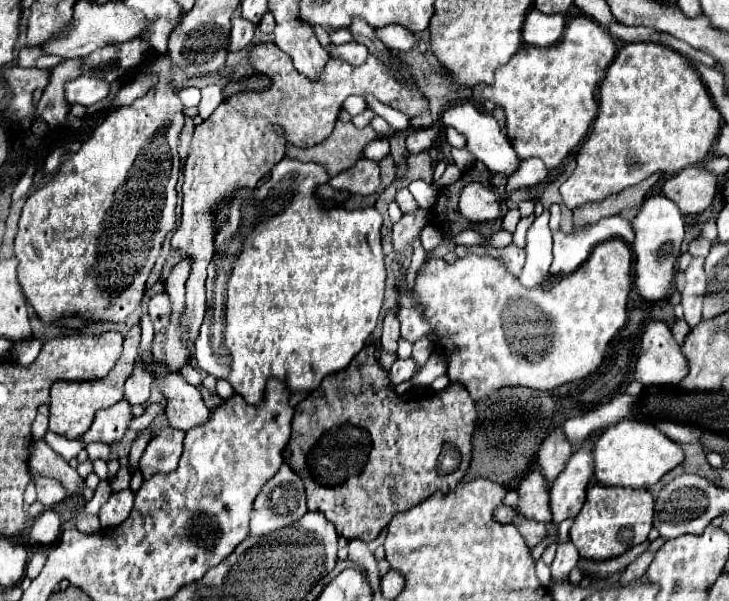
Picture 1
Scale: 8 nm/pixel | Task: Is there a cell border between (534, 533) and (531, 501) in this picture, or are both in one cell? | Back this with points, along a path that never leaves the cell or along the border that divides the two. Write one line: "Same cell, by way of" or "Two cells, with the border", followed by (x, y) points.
Two cells, with the border (518, 514), (524, 515), (526, 518), (536, 520), (536, 522), (541, 522), (547, 525)

